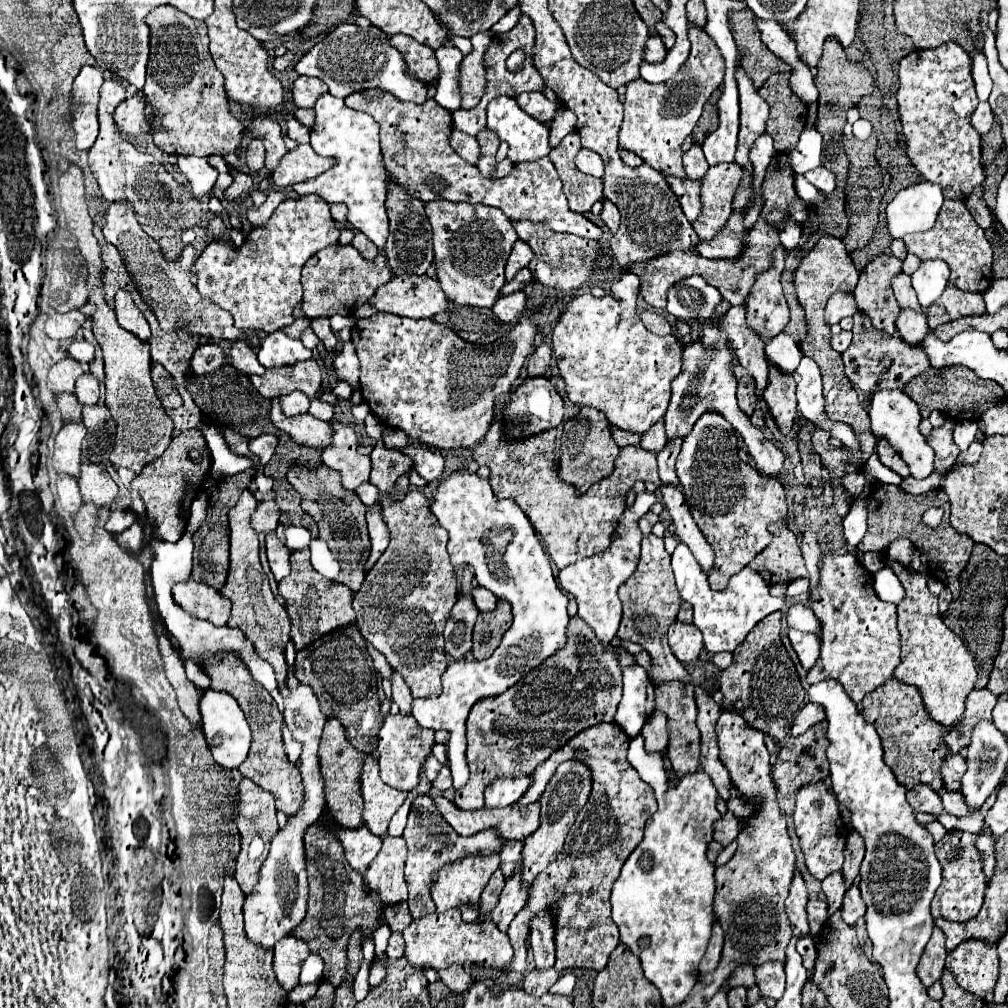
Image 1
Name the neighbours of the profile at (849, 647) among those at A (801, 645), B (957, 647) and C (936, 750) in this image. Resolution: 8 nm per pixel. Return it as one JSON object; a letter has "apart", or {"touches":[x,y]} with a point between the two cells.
{"A":{"touches":[818,656]},"B":{"touches":[899,640]},"C":{"touches":[876,688]}}

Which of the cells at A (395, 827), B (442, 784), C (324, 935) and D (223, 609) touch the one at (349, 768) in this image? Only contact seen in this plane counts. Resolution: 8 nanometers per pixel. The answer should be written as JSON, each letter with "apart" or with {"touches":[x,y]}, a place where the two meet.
{"A":"apart","B":"apart","C":{"touches":[332,815]},"D":"apart"}

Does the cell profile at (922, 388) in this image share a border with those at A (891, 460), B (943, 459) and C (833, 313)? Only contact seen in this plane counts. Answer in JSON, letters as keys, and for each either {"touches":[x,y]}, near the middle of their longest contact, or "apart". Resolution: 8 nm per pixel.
{"A":"apart","B":{"touches":[951,418]},"C":"apart"}

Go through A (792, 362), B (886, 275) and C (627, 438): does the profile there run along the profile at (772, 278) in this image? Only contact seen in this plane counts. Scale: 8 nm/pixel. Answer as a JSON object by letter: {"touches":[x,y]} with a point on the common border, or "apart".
{"A":{"touches":[774,336]},"B":"apart","C":"apart"}

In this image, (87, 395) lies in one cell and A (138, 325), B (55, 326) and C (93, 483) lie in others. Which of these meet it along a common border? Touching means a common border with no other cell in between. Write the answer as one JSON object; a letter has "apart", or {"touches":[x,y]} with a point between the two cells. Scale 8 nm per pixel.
{"A":"apart","B":"apart","C":"apart"}

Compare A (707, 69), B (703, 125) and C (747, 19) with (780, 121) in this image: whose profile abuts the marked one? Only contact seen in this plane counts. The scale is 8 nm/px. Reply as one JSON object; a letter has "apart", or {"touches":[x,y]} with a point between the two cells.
{"A":"apart","B":"apart","C":{"touches":[772,74]}}

